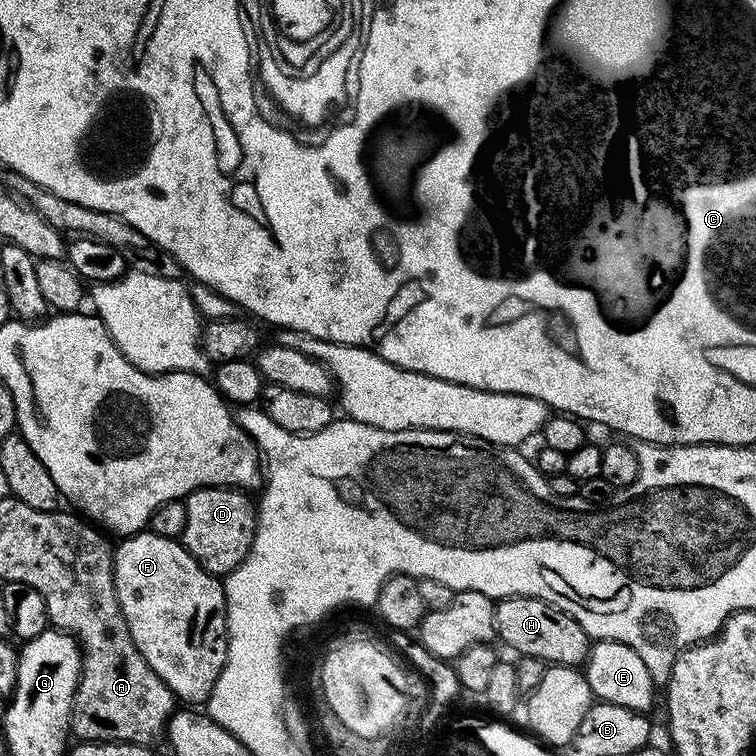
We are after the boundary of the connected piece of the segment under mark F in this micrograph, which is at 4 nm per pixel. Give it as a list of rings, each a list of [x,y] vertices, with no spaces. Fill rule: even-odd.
[[[145,530],[123,537],[119,543],[115,545],[112,558],[114,586],[118,594],[118,606],[122,606],[134,646],[138,646],[150,670],[154,670],[154,674],[166,682],[177,701],[184,703],[185,700],[188,706],[207,705],[214,682],[218,682],[218,674],[222,674],[228,649],[228,603],[224,601],[223,583],[201,568],[180,540],[162,538]]]

